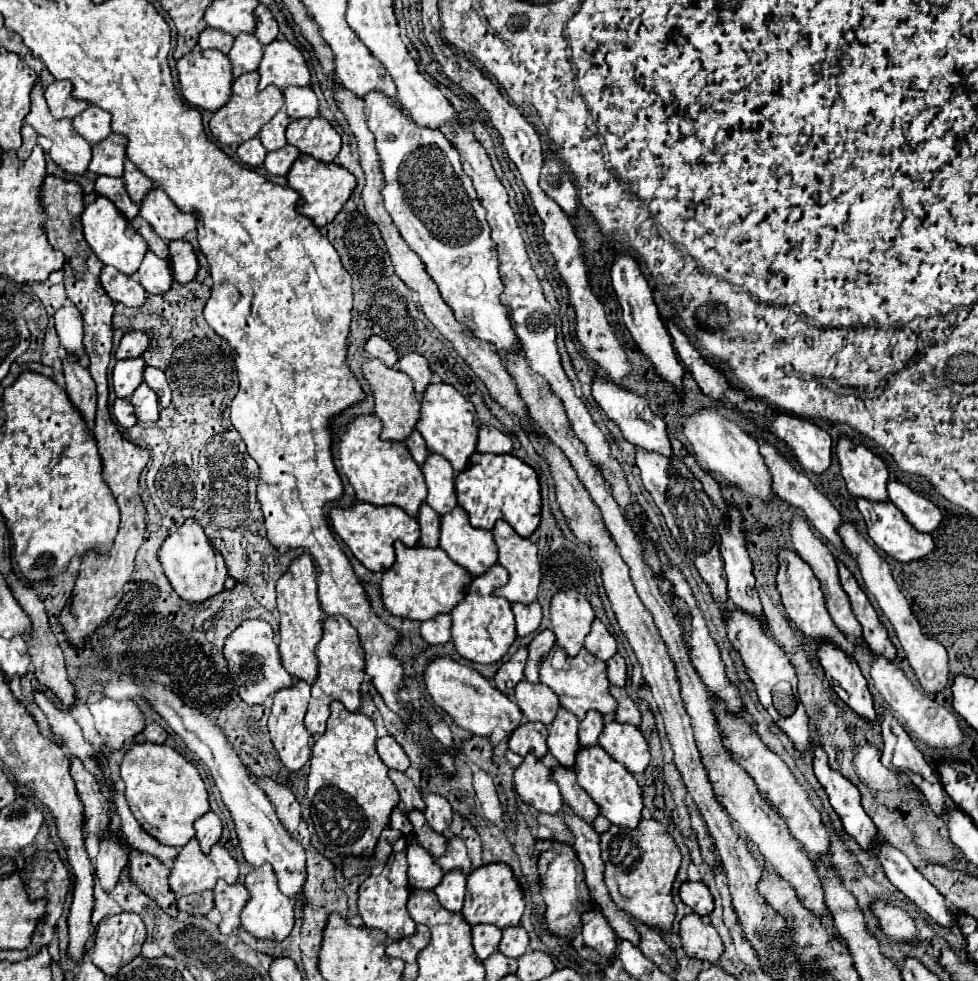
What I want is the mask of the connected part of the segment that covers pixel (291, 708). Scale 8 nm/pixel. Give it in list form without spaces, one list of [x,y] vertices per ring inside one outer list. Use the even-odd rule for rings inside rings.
[[[299,680],[295,686],[279,690],[273,696],[273,706],[271,706],[271,716],[269,716],[269,732],[271,732],[271,742],[281,758],[281,762],[289,770],[299,770],[311,756],[311,746],[307,738],[307,728],[303,724],[305,712],[307,712],[307,702],[309,702],[309,684]]]

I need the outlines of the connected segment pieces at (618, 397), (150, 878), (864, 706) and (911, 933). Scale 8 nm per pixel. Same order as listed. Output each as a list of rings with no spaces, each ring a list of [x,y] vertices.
[[[597,378],[593,382],[591,390],[593,390],[593,398],[601,406],[601,410],[609,416],[609,420],[613,420],[621,428],[621,434],[623,434],[623,438],[627,442],[631,442],[631,444],[635,444],[635,446],[639,446],[643,450],[653,450],[657,454],[671,456],[671,442],[669,442],[669,436],[667,436],[667,426],[659,416],[655,416],[649,410],[645,398],[639,398],[637,394],[629,392],[627,388],[617,386],[613,382],[607,382],[603,378]]]
[[[129,848],[129,876],[169,916],[177,916],[175,894],[171,892],[167,882],[169,868],[163,862],[159,862],[157,858],[145,852],[137,852],[135,848]]]
[[[827,642],[819,644],[819,658],[821,666],[825,668],[825,676],[837,696],[869,724],[879,724],[879,714],[875,712],[873,696],[855,660]]]
[[[877,900],[871,904],[871,908],[877,914],[877,920],[883,928],[885,934],[899,938],[901,942],[911,942],[917,938],[917,928],[915,922],[911,920],[911,916],[895,906],[889,906],[883,900]]]

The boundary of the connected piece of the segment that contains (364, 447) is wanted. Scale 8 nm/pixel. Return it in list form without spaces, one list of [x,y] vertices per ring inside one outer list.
[[[375,414],[355,416],[347,426],[339,428],[339,464],[349,484],[355,490],[357,500],[371,502],[375,506],[399,506],[409,516],[417,516],[421,502],[425,500],[425,480],[419,464],[411,458],[403,442],[383,442],[379,438],[381,422]]]

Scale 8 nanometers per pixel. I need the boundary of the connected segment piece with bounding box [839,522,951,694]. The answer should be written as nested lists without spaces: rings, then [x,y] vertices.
[[[843,522],[841,528],[839,528],[839,534],[841,534],[841,538],[843,538],[843,544],[849,548],[851,556],[857,560],[867,590],[875,596],[879,608],[883,610],[883,614],[885,614],[885,616],[889,618],[889,622],[893,624],[895,634],[897,634],[897,638],[899,638],[903,650],[905,650],[905,654],[907,654],[907,660],[909,660],[909,664],[911,664],[917,680],[921,682],[921,688],[923,688],[927,694],[939,694],[939,692],[943,692],[945,686],[951,682],[949,654],[947,654],[945,646],[939,644],[939,642],[933,640],[933,638],[923,636],[919,624],[915,624],[915,616],[913,616],[913,612],[911,612],[909,602],[905,600],[905,596],[901,594],[895,578],[891,576],[889,564],[877,554],[877,550],[875,550],[863,536],[859,536],[859,532],[855,530],[855,526],[849,524],[849,522]]]

